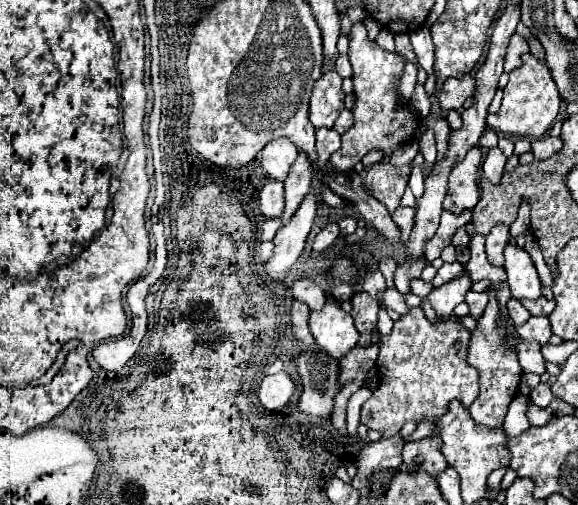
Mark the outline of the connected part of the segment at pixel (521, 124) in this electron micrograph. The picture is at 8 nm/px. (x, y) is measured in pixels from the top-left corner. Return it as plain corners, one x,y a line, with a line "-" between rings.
530,52
522,54
522,66
510,72
510,80
504,88
502,106
496,114
488,116
488,126
510,136
526,136
526,138
540,138
544,136
550,126
554,124
560,110
560,94
552,80
552,74
546,62
534,58

